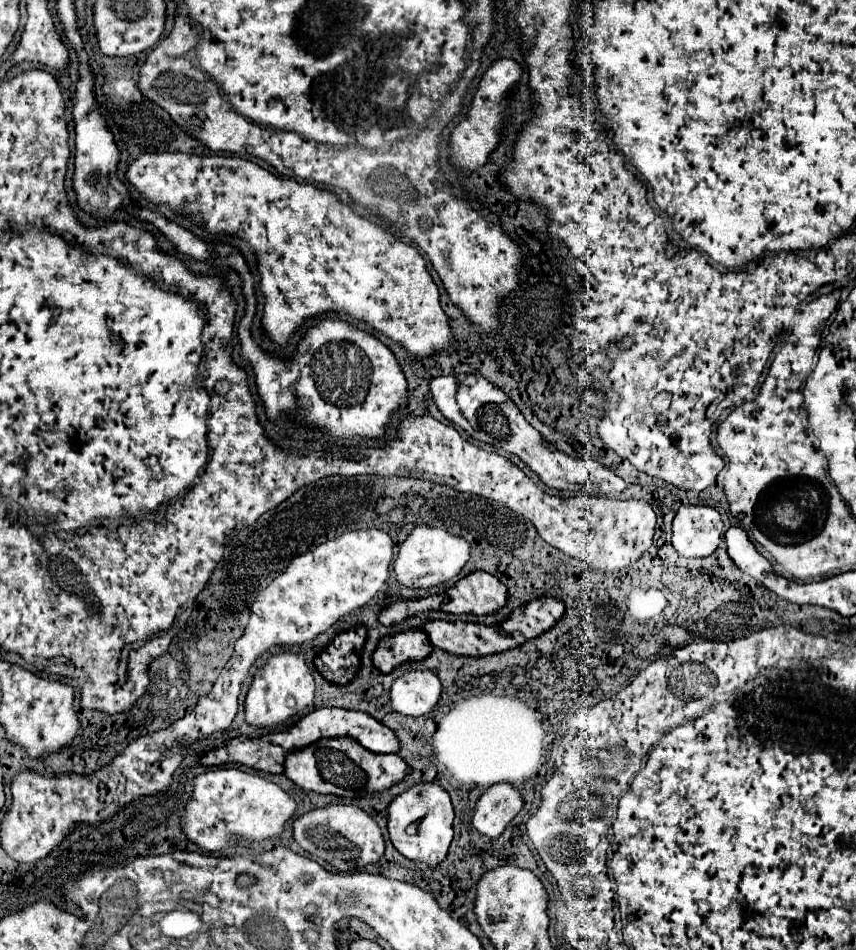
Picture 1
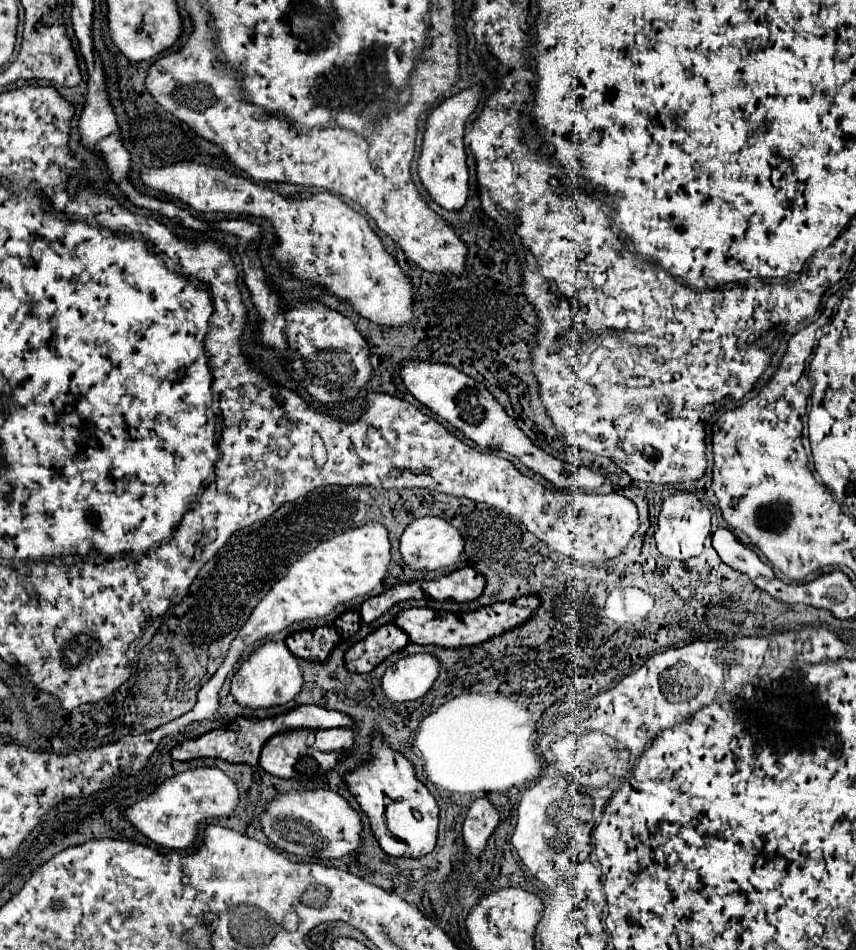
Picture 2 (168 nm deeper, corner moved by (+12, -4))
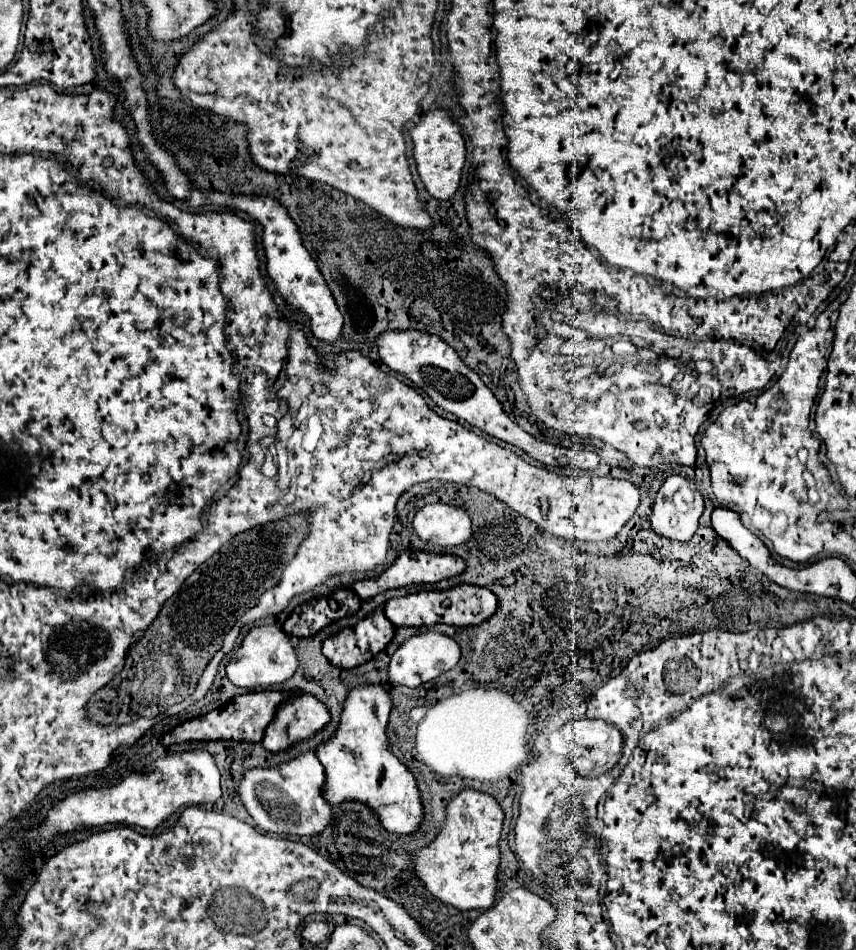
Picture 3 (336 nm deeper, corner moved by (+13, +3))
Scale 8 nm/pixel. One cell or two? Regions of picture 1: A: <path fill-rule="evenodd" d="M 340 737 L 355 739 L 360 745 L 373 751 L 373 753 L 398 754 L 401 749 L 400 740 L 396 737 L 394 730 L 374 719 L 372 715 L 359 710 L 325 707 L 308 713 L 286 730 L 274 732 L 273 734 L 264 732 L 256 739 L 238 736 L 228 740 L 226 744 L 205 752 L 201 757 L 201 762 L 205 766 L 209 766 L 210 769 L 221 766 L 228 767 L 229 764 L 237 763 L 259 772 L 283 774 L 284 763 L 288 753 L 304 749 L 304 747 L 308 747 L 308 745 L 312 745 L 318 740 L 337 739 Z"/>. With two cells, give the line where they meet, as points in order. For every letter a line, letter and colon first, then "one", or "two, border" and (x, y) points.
A: one

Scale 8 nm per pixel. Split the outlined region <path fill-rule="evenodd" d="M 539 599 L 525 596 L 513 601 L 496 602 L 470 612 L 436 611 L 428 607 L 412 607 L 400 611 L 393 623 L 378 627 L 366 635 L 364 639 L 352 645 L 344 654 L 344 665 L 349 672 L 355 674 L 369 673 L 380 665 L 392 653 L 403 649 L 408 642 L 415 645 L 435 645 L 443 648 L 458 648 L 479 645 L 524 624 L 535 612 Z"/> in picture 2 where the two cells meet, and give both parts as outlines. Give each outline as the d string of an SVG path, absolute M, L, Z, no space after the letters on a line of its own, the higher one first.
M525 596L513 601L496 602L470 612L436 611L428 607L412 607L400 611L393 624L404 631L409 642L415 645L435 645L443 648L458 648L479 645L489 641L496 635L501 635L524 624L535 612L539 599L535 596Z
M384 624L346 651L344 665L351 673L369 673L408 642L409 637L396 624Z

